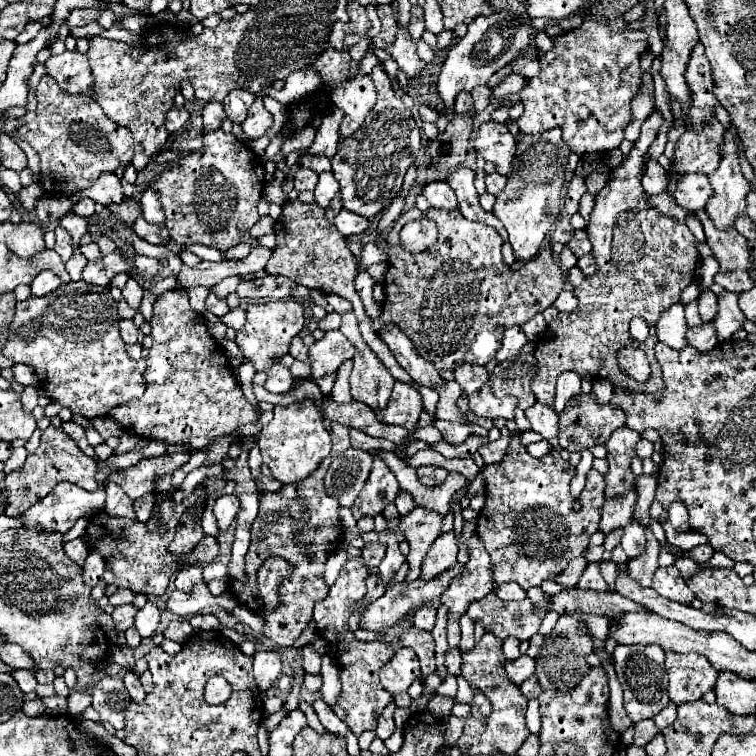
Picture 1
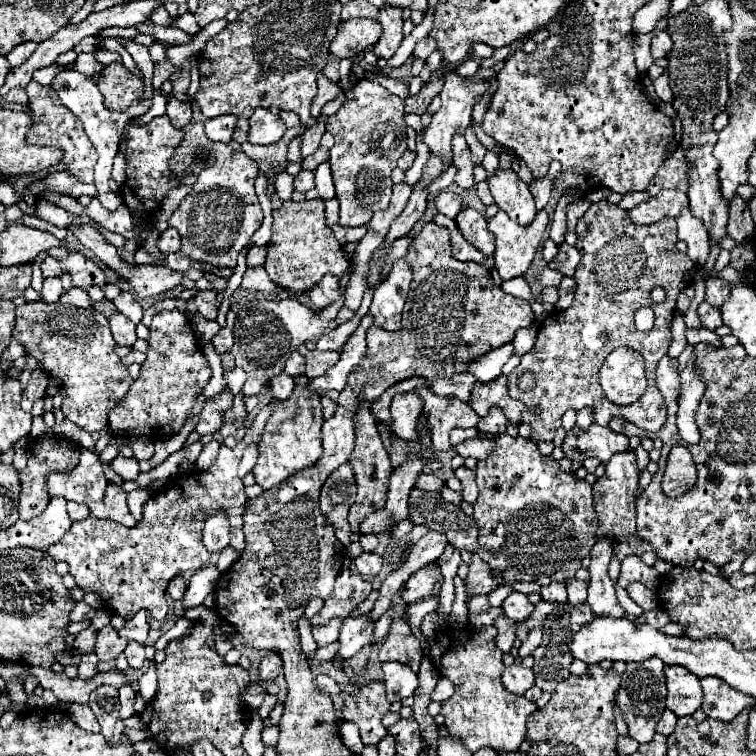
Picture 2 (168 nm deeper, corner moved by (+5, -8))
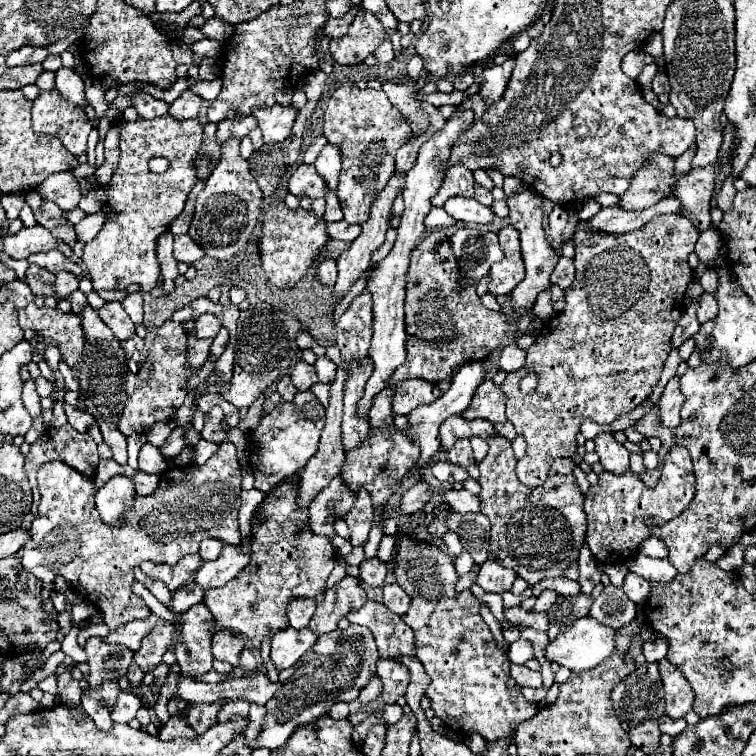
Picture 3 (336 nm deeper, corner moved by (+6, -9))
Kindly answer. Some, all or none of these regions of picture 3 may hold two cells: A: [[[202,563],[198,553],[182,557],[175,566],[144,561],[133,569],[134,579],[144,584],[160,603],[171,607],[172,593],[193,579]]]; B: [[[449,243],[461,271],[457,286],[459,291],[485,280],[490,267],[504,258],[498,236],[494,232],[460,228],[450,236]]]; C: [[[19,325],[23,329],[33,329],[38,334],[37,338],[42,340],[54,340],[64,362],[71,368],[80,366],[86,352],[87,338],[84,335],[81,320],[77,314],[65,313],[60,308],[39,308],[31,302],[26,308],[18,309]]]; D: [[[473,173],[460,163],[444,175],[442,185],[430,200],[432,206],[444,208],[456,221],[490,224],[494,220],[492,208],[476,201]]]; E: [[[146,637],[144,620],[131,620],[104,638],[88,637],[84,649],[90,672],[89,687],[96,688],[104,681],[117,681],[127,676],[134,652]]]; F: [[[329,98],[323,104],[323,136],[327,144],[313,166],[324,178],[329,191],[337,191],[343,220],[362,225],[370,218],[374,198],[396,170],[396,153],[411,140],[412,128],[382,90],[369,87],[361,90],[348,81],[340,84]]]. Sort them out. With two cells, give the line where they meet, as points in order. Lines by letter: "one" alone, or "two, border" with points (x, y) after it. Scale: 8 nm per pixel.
A: two, border (139, 567), (148, 576), (159, 579), (171, 593)
B: one
C: one
D: two, border (472, 197), (454, 195), (443, 207)
E: two, border (103, 638), (108, 643), (124, 645), (133, 652)
F: two, border (327, 142), (334, 143), (340, 150), (341, 162), (337, 190)

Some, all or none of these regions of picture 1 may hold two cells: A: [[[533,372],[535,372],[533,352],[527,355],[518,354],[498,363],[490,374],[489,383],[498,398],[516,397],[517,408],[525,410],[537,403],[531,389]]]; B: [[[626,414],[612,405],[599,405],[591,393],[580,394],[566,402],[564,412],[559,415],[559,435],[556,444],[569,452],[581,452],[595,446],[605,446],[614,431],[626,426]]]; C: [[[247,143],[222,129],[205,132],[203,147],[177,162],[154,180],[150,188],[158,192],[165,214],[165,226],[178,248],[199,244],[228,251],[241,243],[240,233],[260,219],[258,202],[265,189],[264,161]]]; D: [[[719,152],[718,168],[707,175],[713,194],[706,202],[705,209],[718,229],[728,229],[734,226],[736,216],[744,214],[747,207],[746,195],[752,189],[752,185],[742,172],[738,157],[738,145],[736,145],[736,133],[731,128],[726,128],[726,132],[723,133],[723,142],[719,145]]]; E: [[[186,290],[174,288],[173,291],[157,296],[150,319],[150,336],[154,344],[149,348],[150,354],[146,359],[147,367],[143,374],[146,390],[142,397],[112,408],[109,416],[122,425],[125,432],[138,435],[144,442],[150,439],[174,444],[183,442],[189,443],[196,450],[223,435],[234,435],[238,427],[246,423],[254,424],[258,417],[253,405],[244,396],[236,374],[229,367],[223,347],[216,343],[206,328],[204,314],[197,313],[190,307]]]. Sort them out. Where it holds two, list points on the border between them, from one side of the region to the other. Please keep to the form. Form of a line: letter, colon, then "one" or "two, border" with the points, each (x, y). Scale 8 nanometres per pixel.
A: one
B: one
C: one
D: one
E: one

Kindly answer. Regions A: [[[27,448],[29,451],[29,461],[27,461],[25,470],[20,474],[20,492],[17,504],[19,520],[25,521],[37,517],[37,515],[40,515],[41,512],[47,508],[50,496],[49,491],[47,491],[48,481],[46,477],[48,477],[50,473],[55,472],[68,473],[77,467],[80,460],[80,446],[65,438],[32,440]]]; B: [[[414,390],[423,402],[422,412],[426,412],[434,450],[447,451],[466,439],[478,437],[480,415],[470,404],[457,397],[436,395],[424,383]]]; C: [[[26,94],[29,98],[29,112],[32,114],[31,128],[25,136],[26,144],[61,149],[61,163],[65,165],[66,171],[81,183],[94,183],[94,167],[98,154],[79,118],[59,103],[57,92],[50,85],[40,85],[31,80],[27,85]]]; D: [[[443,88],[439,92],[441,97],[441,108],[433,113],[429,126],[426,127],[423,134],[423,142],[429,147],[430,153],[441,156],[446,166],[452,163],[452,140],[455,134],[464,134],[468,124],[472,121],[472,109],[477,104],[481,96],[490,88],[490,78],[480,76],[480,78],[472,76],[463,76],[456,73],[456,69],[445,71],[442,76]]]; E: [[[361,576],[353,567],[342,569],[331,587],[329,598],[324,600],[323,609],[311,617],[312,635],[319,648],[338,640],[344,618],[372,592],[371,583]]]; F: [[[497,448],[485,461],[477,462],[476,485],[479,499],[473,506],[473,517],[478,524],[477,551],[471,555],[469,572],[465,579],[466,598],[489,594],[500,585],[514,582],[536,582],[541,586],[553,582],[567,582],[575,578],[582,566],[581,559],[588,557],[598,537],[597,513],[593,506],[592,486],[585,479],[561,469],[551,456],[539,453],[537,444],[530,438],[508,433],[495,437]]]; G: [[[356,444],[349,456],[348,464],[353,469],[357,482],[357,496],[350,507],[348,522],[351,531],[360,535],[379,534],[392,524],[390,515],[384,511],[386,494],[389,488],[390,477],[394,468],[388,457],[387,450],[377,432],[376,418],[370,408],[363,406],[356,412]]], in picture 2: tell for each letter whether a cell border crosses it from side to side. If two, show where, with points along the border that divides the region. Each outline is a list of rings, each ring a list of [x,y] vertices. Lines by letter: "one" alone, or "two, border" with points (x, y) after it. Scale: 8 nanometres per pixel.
A: one
B: two, border (478, 426), (467, 426), (464, 428), (456, 426), (448, 434), (451, 446)
C: one
D: one
E: two, border (343, 618), (333, 617), (323, 624), (312, 626)
F: two, border (476, 551), (476, 554), (488, 566), (489, 571), (501, 584)
G: two, border (383, 509), (377, 509), (365, 516), (358, 525), (359, 532)

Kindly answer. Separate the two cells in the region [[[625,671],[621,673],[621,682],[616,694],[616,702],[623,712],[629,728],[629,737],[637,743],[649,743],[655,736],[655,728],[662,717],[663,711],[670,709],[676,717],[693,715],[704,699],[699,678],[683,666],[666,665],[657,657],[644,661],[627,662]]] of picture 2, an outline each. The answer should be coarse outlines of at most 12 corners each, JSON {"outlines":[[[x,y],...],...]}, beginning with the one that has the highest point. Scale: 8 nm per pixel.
{"outlines":[[[627,662],[616,702],[637,743],[666,708],[665,664]],[[666,665],[666,709],[693,715],[704,699],[699,678]]]}

